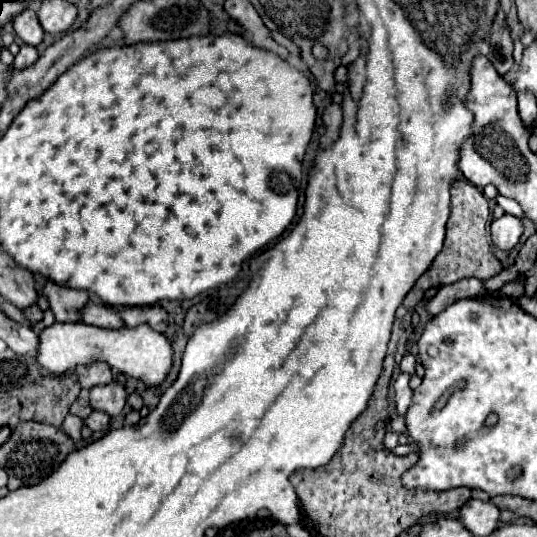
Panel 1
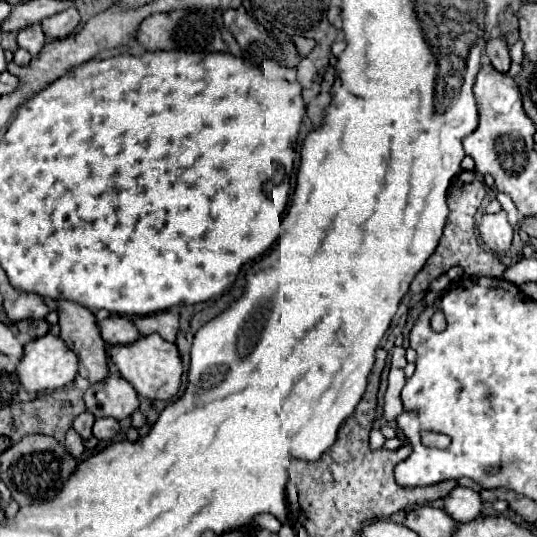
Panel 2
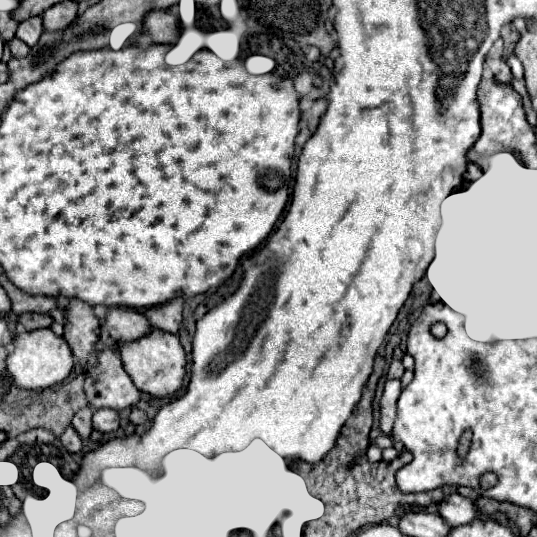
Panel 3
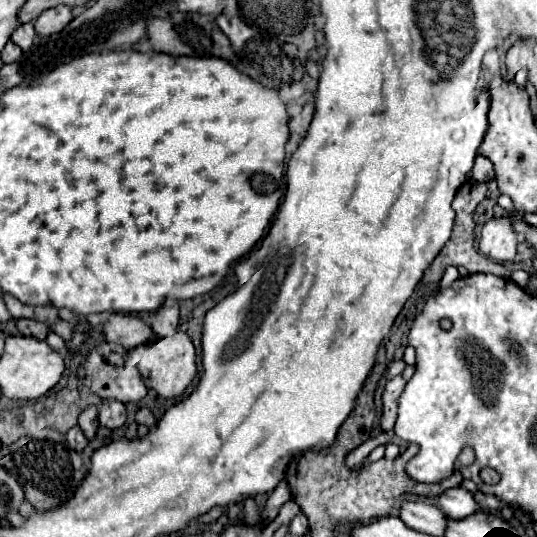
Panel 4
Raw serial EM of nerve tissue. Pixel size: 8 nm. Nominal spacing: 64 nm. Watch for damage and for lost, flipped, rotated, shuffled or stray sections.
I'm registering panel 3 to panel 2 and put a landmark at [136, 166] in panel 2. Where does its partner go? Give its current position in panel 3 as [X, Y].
[135, 158]

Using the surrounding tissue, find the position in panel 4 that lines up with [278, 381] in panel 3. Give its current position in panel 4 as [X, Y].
[284, 376]

